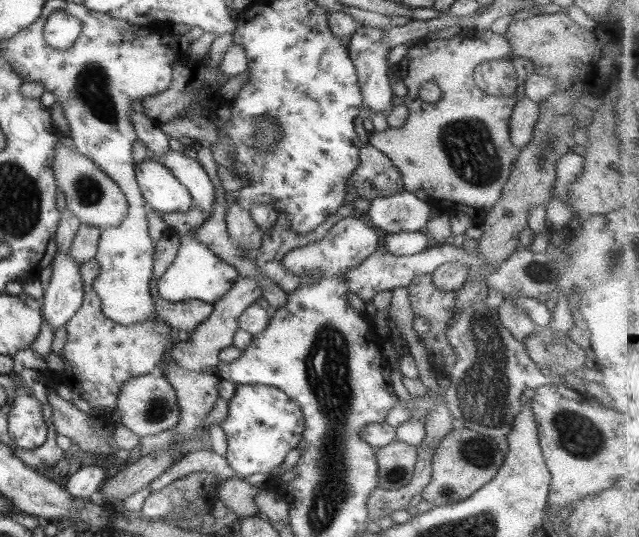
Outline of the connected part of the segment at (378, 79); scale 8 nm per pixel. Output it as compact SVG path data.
M357 25L347 47L349 58L356 70L357 82L362 94L362 106L368 106L371 110L371 115L389 110L393 106L395 99L387 81L387 53L390 48L382 41L383 35L384 30L378 27Z

